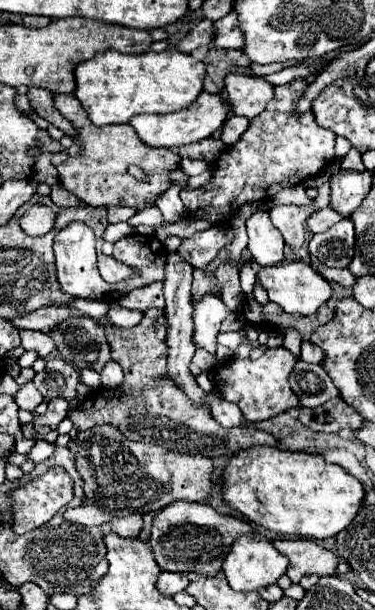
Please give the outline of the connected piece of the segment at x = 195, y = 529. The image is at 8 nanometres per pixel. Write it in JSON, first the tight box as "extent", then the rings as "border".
{"extent":[148,500,252,576],"border":[[[176,500],[154,516],[148,542],[160,570],[200,572],[206,576],[214,576],[222,568],[222,560],[226,558],[230,544],[246,532],[252,532],[250,524],[236,516],[220,514],[210,504]]]}

